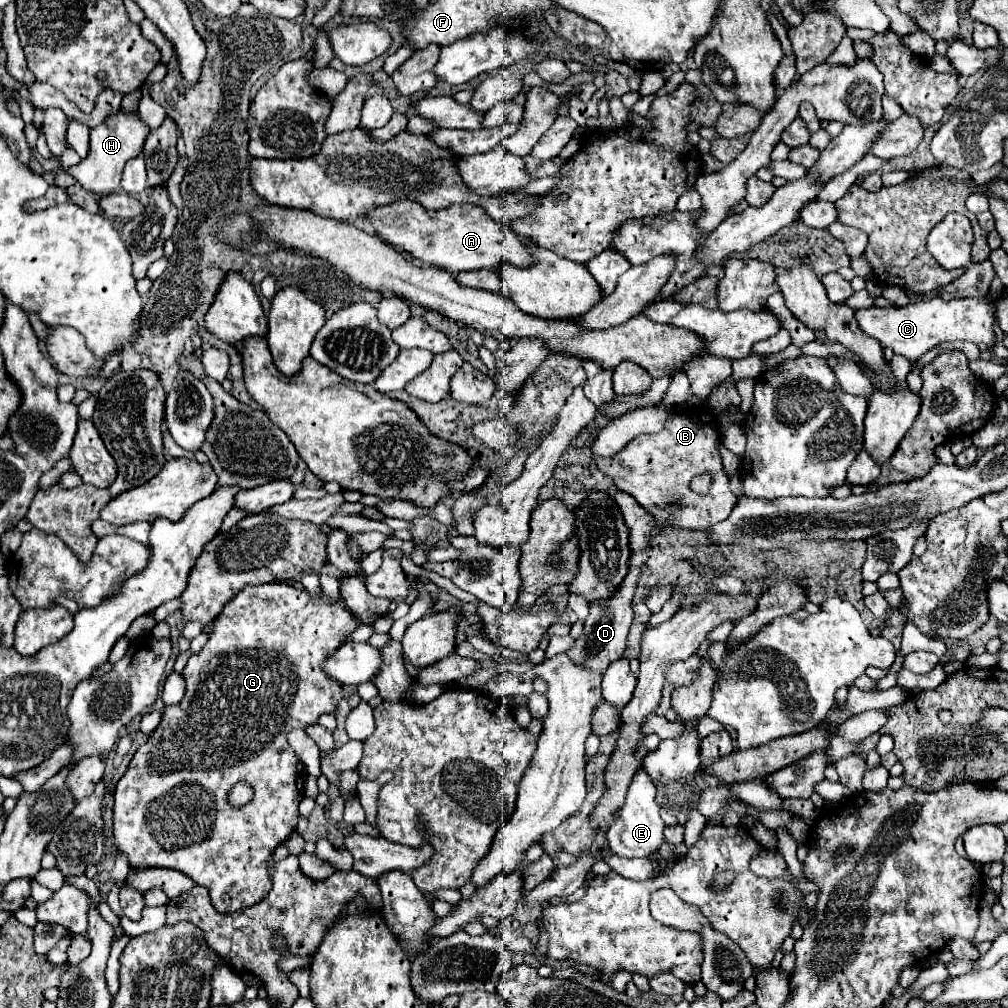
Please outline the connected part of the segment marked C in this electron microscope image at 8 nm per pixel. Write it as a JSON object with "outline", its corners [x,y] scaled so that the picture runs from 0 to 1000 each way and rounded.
{"outline":[[[978,291],[970,297],[944,297],[937,299],[933,295],[919,297],[913,301],[903,301],[899,305],[863,305],[863,307],[851,307],[849,316],[853,326],[871,336],[875,344],[883,344],[887,350],[901,354],[905,360],[937,338],[964,338],[968,342],[976,340],[978,344],[986,344],[988,330],[986,330],[986,316],[988,316],[988,301],[994,297],[992,291]]]}

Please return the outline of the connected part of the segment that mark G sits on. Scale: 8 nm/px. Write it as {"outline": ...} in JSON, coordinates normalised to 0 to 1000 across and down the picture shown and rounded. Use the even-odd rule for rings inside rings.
{"outline":[[[286,578],[242,582],[220,604],[204,642],[198,648],[190,650],[181,666],[181,670],[185,674],[183,693],[177,699],[163,701],[159,719],[153,723],[153,727],[149,729],[145,739],[137,741],[125,767],[121,769],[121,773],[115,779],[115,785],[113,785],[113,793],[115,793],[115,797],[113,797],[113,834],[115,834],[115,840],[127,848],[129,860],[135,860],[135,862],[167,860],[167,862],[175,862],[175,864],[185,866],[188,872],[192,872],[192,876],[202,878],[208,884],[210,898],[216,906],[234,906],[238,902],[254,898],[256,894],[260,894],[266,888],[266,884],[270,880],[268,866],[266,866],[266,852],[270,850],[272,842],[292,826],[292,822],[296,818],[296,813],[298,813],[296,797],[302,791],[300,785],[302,785],[302,775],[304,775],[302,759],[296,755],[292,743],[286,739],[284,729],[290,723],[302,723],[306,719],[313,719],[315,711],[321,707],[331,707],[335,695],[341,691],[339,678],[335,678],[333,674],[323,670],[319,666],[319,658],[325,652],[329,652],[333,648],[333,644],[337,644],[343,638],[345,630],[351,628],[357,620],[359,620],[359,616],[345,606],[339,592],[329,596],[319,588],[319,596],[315,596],[315,600],[313,600],[308,596],[308,588],[302,582],[294,582],[294,580],[286,580]],[[238,775],[242,775],[244,779],[248,779],[252,783],[252,791],[240,801],[230,801],[224,791],[226,791],[228,783]]]}

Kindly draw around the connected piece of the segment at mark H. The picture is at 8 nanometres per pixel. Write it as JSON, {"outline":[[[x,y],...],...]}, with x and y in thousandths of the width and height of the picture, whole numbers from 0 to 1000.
{"outline":[[[121,106],[105,116],[105,122],[99,122],[97,126],[89,128],[89,150],[83,160],[79,160],[75,166],[67,168],[67,172],[93,195],[107,193],[111,189],[119,188],[119,178],[121,178],[121,168],[127,158],[133,158],[141,152],[145,134],[147,134],[147,124],[137,116],[135,110],[123,110]]]}

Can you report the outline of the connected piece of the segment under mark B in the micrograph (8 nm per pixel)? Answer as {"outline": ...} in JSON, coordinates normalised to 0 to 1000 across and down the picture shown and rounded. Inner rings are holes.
{"outline":[[[681,404],[671,408],[657,424],[647,432],[635,432],[609,453],[589,453],[589,461],[609,475],[615,487],[621,487],[633,495],[633,499],[653,511],[651,515],[673,525],[702,525],[704,521],[720,515],[730,499],[730,491],[724,487],[724,477],[716,467],[716,453],[712,441],[716,439],[716,428],[712,414],[700,404]],[[704,469],[708,479],[702,491],[690,491],[685,485],[685,477],[690,471]]]}

